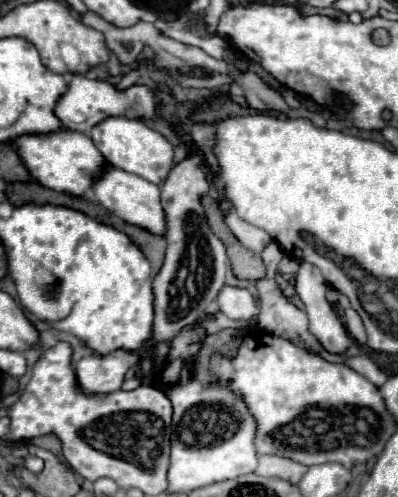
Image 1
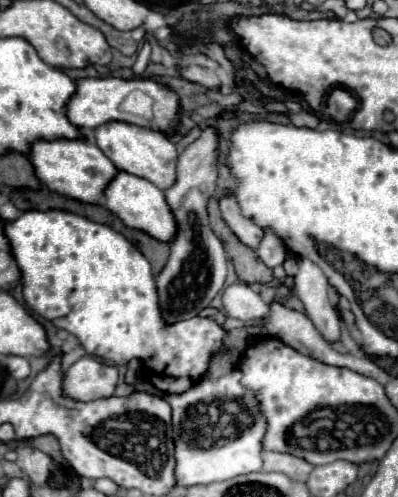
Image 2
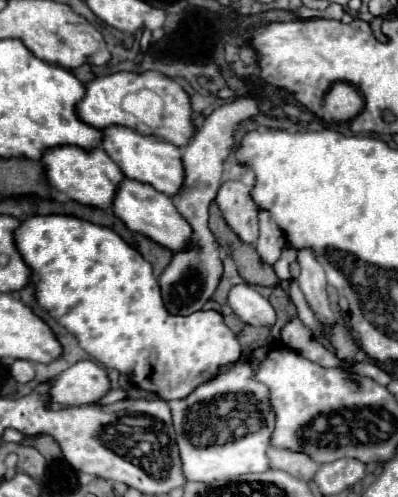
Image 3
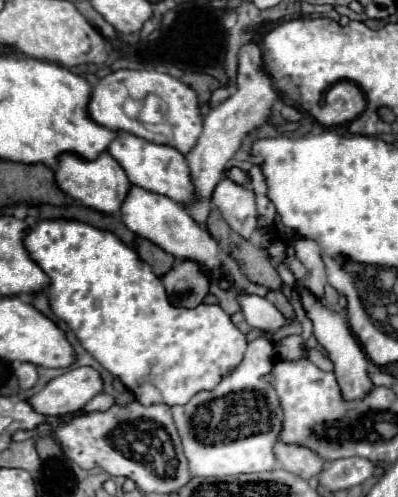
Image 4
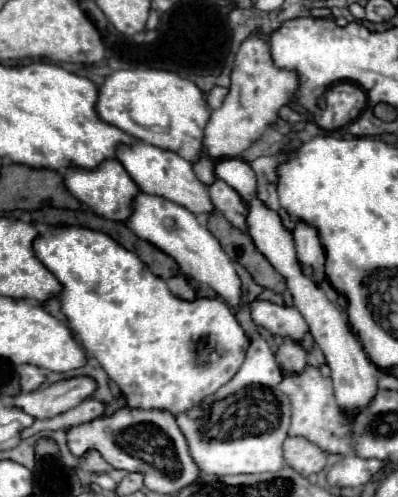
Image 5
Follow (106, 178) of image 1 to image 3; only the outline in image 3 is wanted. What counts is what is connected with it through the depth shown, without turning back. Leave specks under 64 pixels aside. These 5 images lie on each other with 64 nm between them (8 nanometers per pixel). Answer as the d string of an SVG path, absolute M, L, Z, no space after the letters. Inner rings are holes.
M124 178L120 182L120 188L116 188L116 200L112 200L112 210L132 232L140 232L150 240L170 248L172 252L184 250L190 244L190 224L176 212L172 200L150 184Z

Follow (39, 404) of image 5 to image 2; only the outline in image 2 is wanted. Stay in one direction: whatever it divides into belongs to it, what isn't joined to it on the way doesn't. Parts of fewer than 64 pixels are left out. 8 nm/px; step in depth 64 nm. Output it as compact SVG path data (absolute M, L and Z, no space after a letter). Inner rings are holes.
M84 356L64 374L64 392L74 400L96 400L112 396L118 382L118 366L106 366L98 358Z

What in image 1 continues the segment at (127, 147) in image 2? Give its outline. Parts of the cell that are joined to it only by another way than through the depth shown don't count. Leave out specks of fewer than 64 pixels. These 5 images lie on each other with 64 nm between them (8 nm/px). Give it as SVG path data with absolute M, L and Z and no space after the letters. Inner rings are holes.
M108 116L106 120L102 120L100 124L96 124L92 128L90 136L92 136L92 142L96 144L96 148L100 150L100 154L112 166L138 174L152 184L164 182L168 172L172 170L172 158L174 158L172 144L162 134L148 128L140 120L132 120L132 118L124 118L124 116Z

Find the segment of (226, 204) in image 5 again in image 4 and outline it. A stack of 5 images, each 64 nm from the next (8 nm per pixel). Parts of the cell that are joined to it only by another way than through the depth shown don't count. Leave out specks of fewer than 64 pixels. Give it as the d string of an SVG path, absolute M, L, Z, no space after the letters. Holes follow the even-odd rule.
M220 180L212 194L212 204L222 212L228 226L244 238L252 238L258 232L256 198L250 186L236 184L232 180Z

